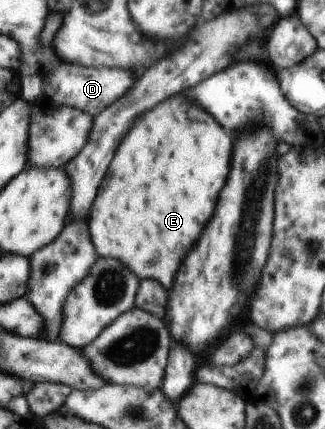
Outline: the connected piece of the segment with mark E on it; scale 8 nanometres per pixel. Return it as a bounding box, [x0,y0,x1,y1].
[89,93,231,291]

